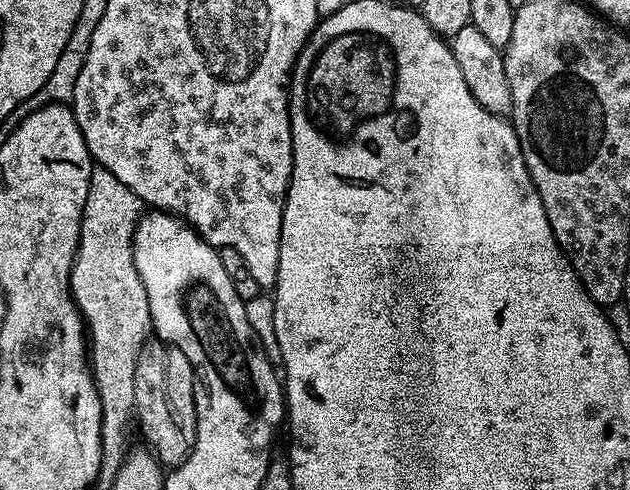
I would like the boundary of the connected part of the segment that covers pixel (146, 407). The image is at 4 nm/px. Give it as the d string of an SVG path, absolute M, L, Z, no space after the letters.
M148 340L136 360L134 373L136 422L142 425L142 438L163 467L173 468L190 454L196 436L194 369L184 352L161 340Z

